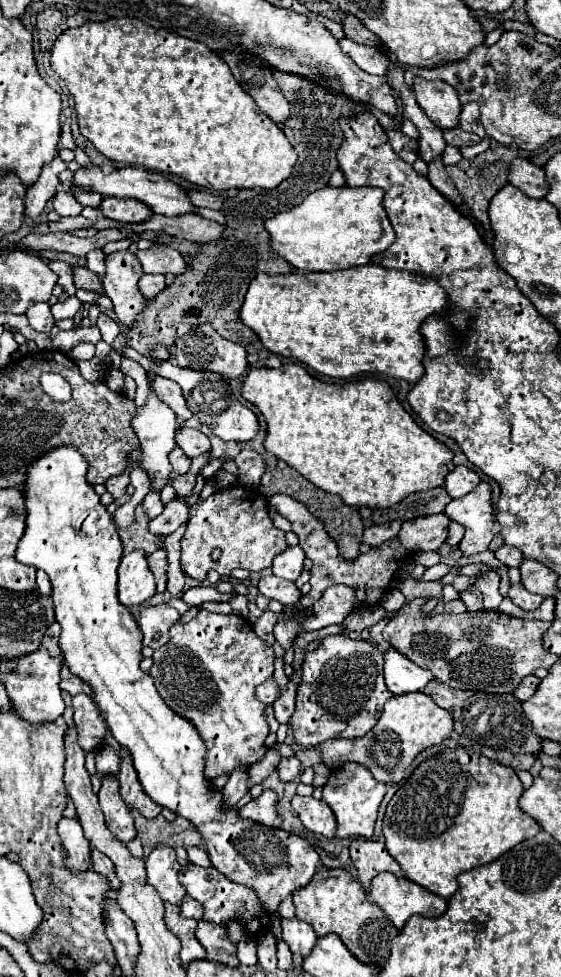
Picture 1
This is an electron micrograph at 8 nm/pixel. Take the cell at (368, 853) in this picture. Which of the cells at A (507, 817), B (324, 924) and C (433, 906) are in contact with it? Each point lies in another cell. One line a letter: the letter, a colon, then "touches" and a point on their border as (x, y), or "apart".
A: touches (393, 858)
B: touches (362, 885)
C: touches (382, 872)

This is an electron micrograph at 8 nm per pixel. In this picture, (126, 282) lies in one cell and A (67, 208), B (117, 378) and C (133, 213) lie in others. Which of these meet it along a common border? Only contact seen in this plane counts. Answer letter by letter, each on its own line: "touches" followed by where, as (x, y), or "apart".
A: apart
B: apart
C: apart

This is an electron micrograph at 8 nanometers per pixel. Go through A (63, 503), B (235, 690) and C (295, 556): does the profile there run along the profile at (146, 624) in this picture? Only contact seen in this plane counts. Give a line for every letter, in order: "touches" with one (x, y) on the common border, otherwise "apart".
A: touches (140, 631)
B: touches (168, 635)
C: apart

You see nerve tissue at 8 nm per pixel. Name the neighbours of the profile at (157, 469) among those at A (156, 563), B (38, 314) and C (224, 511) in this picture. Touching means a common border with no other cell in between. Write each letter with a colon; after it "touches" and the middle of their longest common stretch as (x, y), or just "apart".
A: apart
B: apart
C: apart

